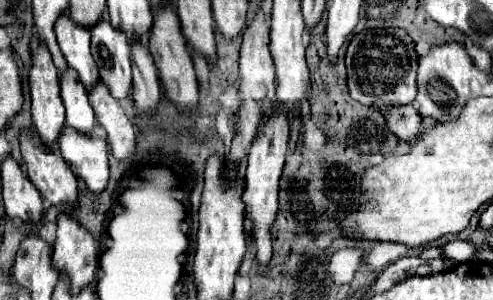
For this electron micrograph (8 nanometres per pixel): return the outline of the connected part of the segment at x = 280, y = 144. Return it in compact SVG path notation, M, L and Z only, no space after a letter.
M276 107L268 123L258 133L250 155L248 155L248 167L244 175L244 191L242 201L246 205L244 217L250 221L250 235L248 239L256 245L256 261L260 267L268 267L272 261L272 227L278 215L278 191L280 191L280 175L284 167L284 157L288 151L288 123L282 115L278 115Z

